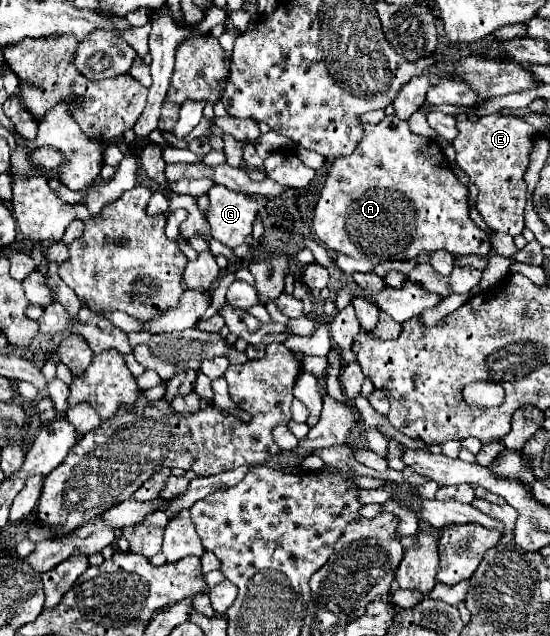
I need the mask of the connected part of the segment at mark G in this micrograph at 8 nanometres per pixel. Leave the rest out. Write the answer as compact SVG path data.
M214 184L208 196L208 222L212 228L212 236L228 248L244 244L250 238L254 220L258 216L256 200L246 198L238 192L230 192L226 186L220 184Z

